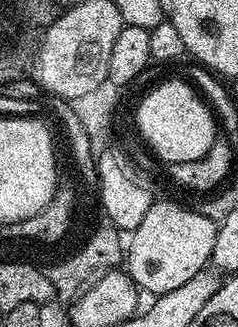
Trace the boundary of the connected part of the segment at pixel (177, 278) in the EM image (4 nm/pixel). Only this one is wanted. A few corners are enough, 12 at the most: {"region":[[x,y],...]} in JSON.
{"region":[[154,201],[127,273],[156,296],[210,265],[218,223]]}

